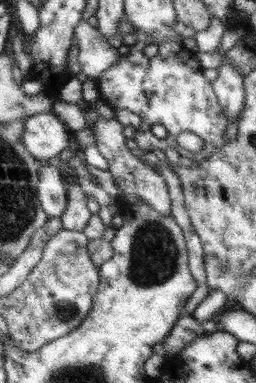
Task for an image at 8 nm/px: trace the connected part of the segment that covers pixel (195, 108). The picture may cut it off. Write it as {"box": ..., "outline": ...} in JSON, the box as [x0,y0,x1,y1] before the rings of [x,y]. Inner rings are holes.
{"box":[96,16,228,162],"outline":[[[124,16],[118,19],[118,39],[124,36],[136,36],[136,43],[130,46],[126,55],[120,56],[116,64],[99,74],[96,80],[97,89],[100,90],[102,101],[111,109],[126,108],[138,114],[142,124],[136,129],[134,140],[138,148],[146,152],[155,150],[168,150],[174,148],[180,157],[190,158],[194,162],[203,161],[216,149],[228,142],[224,138],[227,120],[222,114],[218,98],[214,94],[211,83],[203,76],[203,67],[196,58],[196,52],[187,49],[183,42],[158,41],[158,54],[152,58],[144,55],[144,48],[154,43],[154,35],[138,29],[132,25],[130,19]],[[162,124],[167,130],[167,136],[159,139],[152,134],[152,126]],[[181,132],[193,132],[204,140],[204,145],[198,152],[191,152],[176,142]]]}

